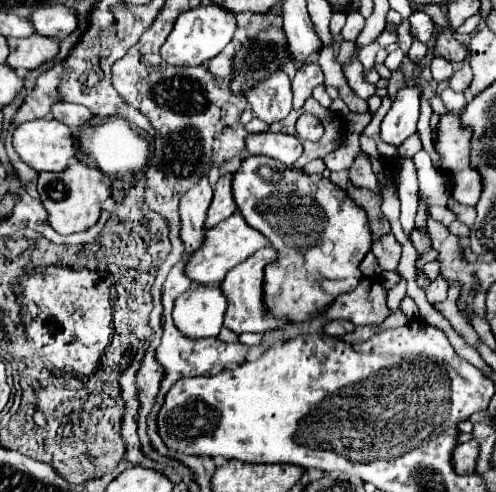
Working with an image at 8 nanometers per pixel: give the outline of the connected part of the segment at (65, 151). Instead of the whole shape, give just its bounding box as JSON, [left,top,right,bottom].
[14,118,76,172]

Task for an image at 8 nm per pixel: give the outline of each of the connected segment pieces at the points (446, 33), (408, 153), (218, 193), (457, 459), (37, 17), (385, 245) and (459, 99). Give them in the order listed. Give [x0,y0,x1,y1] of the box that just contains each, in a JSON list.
[[434,22,466,62],[398,134,423,159],[206,172,236,228],[454,440,480,474],[30,4,78,40],[372,234,402,271],[440,88,467,112]]

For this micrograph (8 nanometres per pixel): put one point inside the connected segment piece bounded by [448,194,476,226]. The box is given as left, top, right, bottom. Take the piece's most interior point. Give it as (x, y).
(467, 214)

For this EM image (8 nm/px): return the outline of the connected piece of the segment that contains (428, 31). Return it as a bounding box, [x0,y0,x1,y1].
[408,12,436,42]

